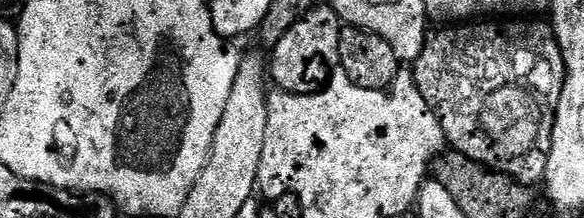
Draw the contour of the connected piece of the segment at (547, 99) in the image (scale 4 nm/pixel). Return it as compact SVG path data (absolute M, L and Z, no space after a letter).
M508 18L505 24L488 24L492 22L464 22L459 26L444 26L433 31L428 39L424 41L424 49L420 57L414 61L411 74L416 80L418 90L422 98L431 106L432 113L438 118L438 122L444 131L444 139L455 151L466 154L479 164L485 164L488 168L493 168L495 172L505 172L508 176L513 176L520 184L536 186L544 179L546 162L550 158L550 146L552 145L552 131L556 121L556 107L562 94L564 85L564 59L562 50L556 41L556 32L551 23L540 21L540 18Z

